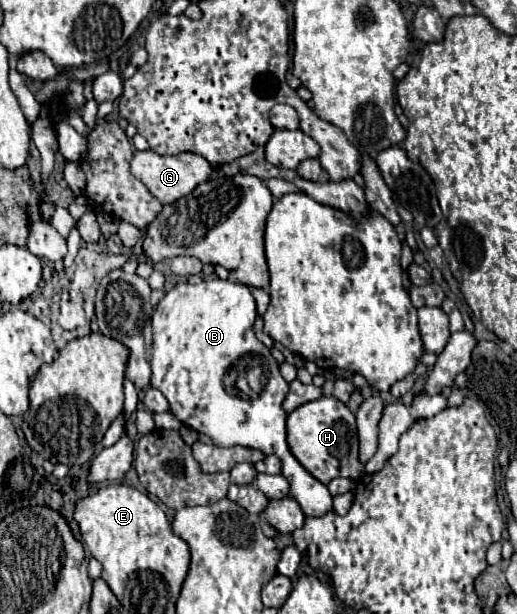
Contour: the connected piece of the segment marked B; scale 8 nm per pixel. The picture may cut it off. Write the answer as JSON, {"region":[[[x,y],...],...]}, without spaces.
{"region":[[[214,277],[214,279],[202,279],[202,281],[198,281],[198,283],[184,283],[184,281],[182,281],[182,283],[176,283],[176,287],[170,289],[170,291],[160,299],[160,303],[156,305],[154,315],[152,315],[154,343],[152,343],[152,381],[150,381],[150,385],[156,387],[156,389],[160,389],[160,391],[164,393],[164,397],[166,397],[168,403],[170,403],[170,411],[176,415],[176,419],[178,419],[180,423],[184,423],[186,427],[192,427],[192,429],[198,431],[198,433],[208,435],[208,437],[214,441],[214,445],[218,445],[218,447],[244,445],[244,447],[260,449],[264,455],[276,455],[276,457],[280,457],[280,461],[282,461],[282,471],[284,471],[282,475],[284,475],[284,477],[288,479],[288,483],[290,483],[290,497],[298,501],[298,505],[300,505],[300,509],[304,509],[304,515],[306,515],[306,517],[322,517],[322,515],[326,515],[326,513],[332,511],[332,495],[330,495],[328,487],[322,485],[318,479],[314,479],[314,477],[296,461],[296,457],[294,457],[294,455],[290,453],[290,449],[288,449],[288,443],[286,443],[286,413],[282,411],[282,401],[284,401],[284,397],[286,397],[290,385],[282,379],[282,375],[280,375],[280,371],[278,371],[276,359],[270,355],[270,349],[264,347],[264,345],[256,339],[256,335],[254,335],[254,319],[256,319],[256,301],[254,301],[250,289],[248,289],[246,285],[242,285],[242,283],[234,283],[234,281],[228,281],[228,279],[222,281],[222,279],[218,279],[218,277]]]}

